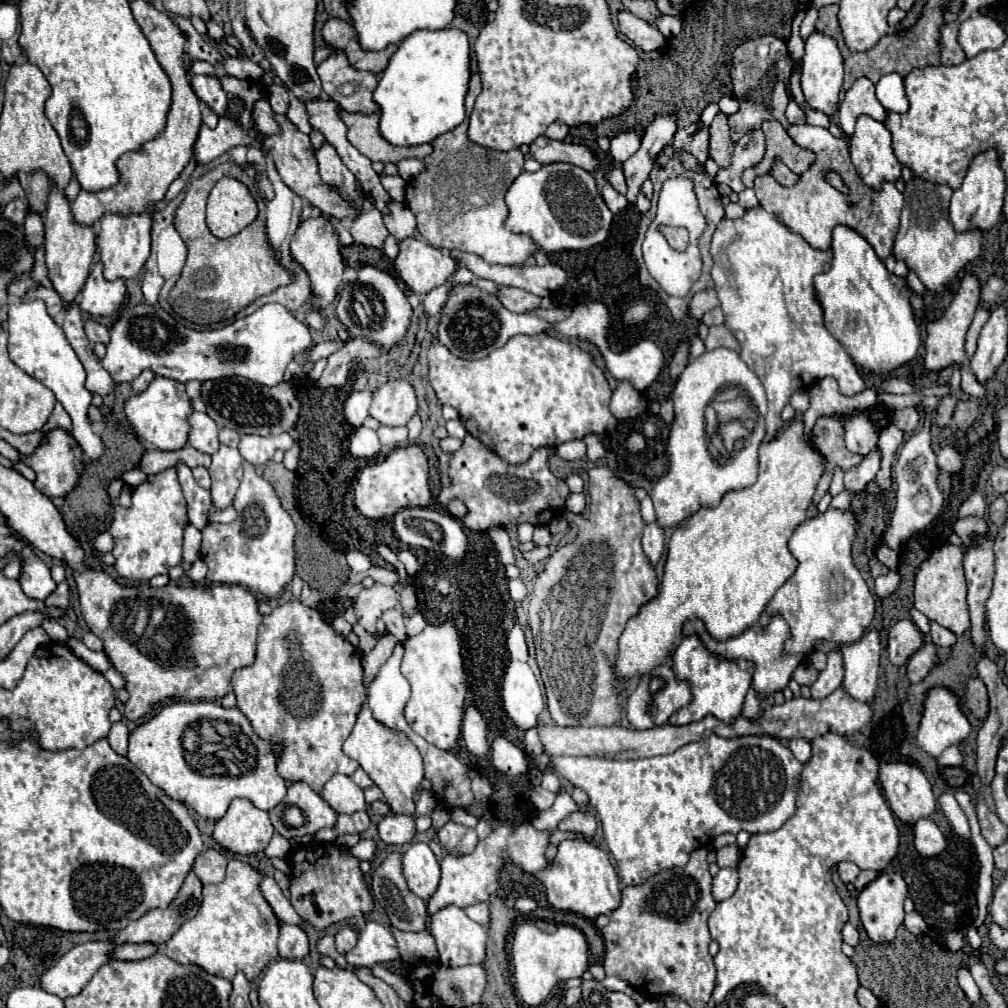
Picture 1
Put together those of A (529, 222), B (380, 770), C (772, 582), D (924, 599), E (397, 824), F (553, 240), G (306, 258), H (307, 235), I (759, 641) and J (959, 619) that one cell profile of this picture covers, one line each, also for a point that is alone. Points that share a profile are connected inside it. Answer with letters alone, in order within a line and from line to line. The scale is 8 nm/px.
A F
B
C
D J
E
G H
I

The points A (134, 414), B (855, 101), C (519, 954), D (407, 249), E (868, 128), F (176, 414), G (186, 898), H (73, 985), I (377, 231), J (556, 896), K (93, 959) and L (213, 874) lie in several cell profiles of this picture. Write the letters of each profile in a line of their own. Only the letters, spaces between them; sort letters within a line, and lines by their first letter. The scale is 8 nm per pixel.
A F
B
C
D
E
G
H K
I
J
L

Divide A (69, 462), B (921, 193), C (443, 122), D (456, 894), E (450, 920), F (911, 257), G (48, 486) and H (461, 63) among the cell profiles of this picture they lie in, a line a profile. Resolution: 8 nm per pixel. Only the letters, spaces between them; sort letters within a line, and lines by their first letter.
A G
B F
C H
D
E

